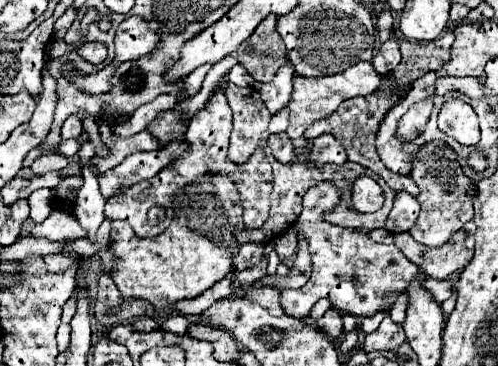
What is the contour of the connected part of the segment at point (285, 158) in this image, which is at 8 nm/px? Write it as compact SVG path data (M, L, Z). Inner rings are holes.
M286 133L270 135L268 147L270 147L270 153L274 155L274 159L280 161L282 165L292 165L292 163L296 163L296 151L294 151L294 147L292 147L292 141L286 137Z

